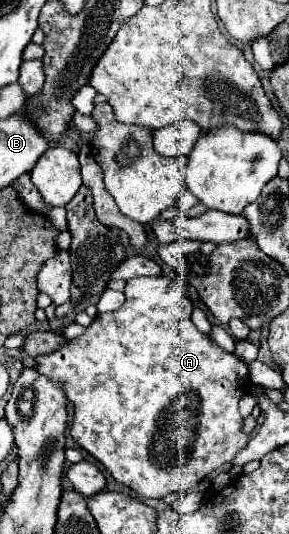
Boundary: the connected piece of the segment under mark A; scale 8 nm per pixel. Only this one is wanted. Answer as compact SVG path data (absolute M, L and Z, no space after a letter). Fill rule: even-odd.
M144 276L144 278L132 278L124 286L126 302L108 314L98 314L92 324L86 328L86 332L74 340L66 340L56 352L52 354L42 354L36 356L36 370L44 374L46 378L58 382L64 386L66 398L74 404L74 422L72 422L72 438L90 452L110 474L116 482L128 486L132 492L138 496L146 498L164 498L170 492L180 492L186 494L192 486L196 486L202 478L212 474L214 470L222 468L226 462L232 462L234 456L246 448L250 442L250 434L244 432L244 420L238 412L238 400L250 390L250 378L248 378L248 366L230 352L224 352L220 346L216 346L206 334L202 334L194 324L192 324L191 314L194 310L192 302L188 296L185 282L168 280L166 276Z

